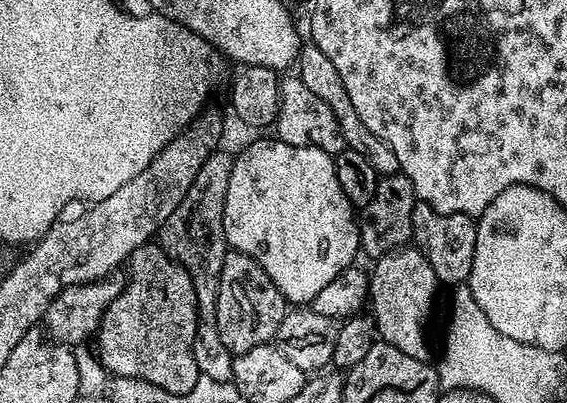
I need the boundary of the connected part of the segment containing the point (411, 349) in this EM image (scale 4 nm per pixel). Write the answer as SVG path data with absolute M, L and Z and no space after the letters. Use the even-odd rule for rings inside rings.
M403 249L385 255L373 264L374 272L368 275L369 302L374 302L373 322L381 342L396 345L400 353L416 357L416 361L431 362L430 343L426 340L426 322L434 311L434 298L438 295L440 280L430 263L417 249Z

